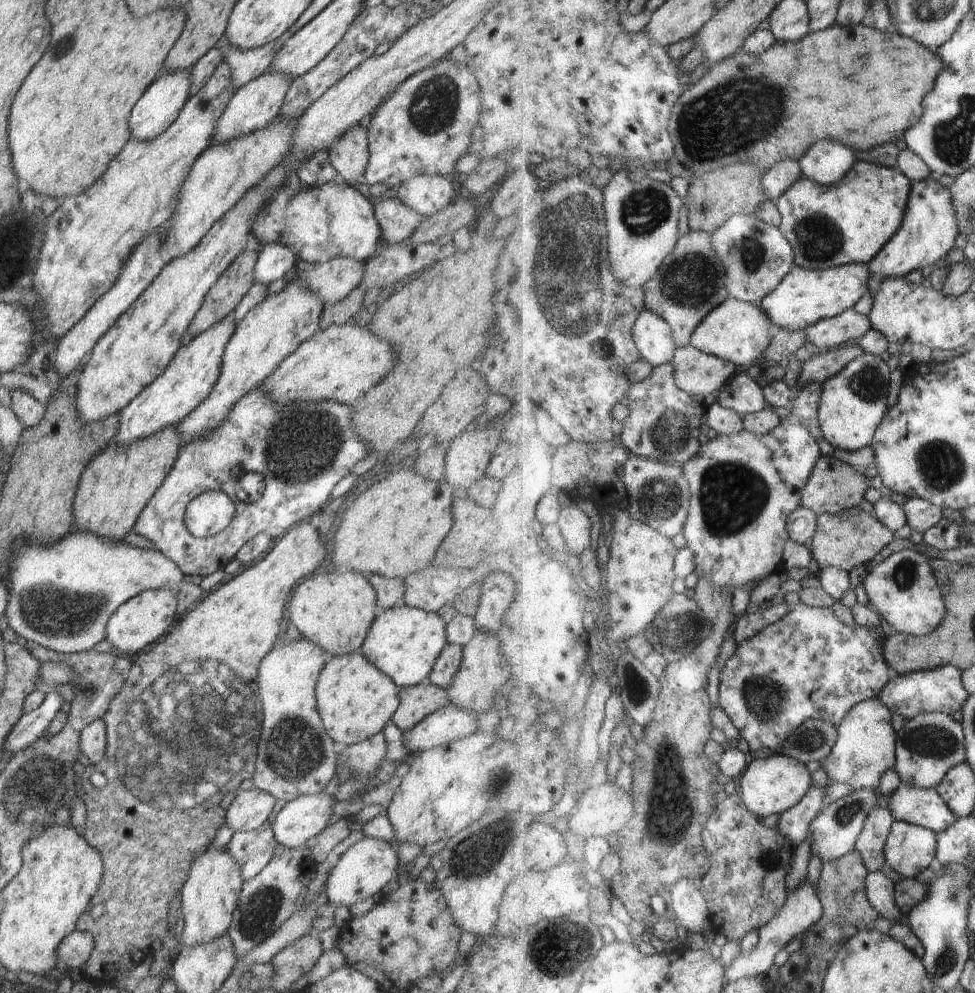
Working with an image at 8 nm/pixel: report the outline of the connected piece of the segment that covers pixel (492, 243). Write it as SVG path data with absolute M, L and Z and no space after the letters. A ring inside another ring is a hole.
M488 240L466 252L456 250L454 255L441 257L421 271L416 279L404 284L396 296L386 299L374 319L367 322L376 338L396 338L392 344L398 352L398 362L394 370L384 376L386 380L382 384L378 382L350 406L354 414L352 428L368 446L369 454L389 457L394 448L397 450L402 440L412 434L416 428L414 424L422 418L426 408L442 394L442 386L446 386L442 376L452 378L456 370L454 360L460 366L464 364L464 368L470 368L474 356L486 348L486 332L496 320L494 310L486 310L486 302L496 293L497 274L494 270L499 267L502 250L503 240ZM468 332L472 332L472 336L468 336Z

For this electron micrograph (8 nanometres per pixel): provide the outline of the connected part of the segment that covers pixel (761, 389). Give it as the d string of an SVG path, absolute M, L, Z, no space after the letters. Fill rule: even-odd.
M749 373L738 374L718 394L719 403L734 409L743 417L771 408L765 387Z

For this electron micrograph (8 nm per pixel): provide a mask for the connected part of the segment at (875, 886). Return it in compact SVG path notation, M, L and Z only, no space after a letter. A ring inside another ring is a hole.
M884 869L870 872L867 878L869 899L879 909L879 914L893 924L902 920L905 915L896 900L896 887L897 884L894 884Z

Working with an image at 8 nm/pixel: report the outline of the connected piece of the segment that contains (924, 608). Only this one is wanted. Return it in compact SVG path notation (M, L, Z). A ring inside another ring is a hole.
M910 548L890 555L868 572L864 585L874 608L898 632L931 635L947 618L947 599L932 568L931 558L918 549Z

